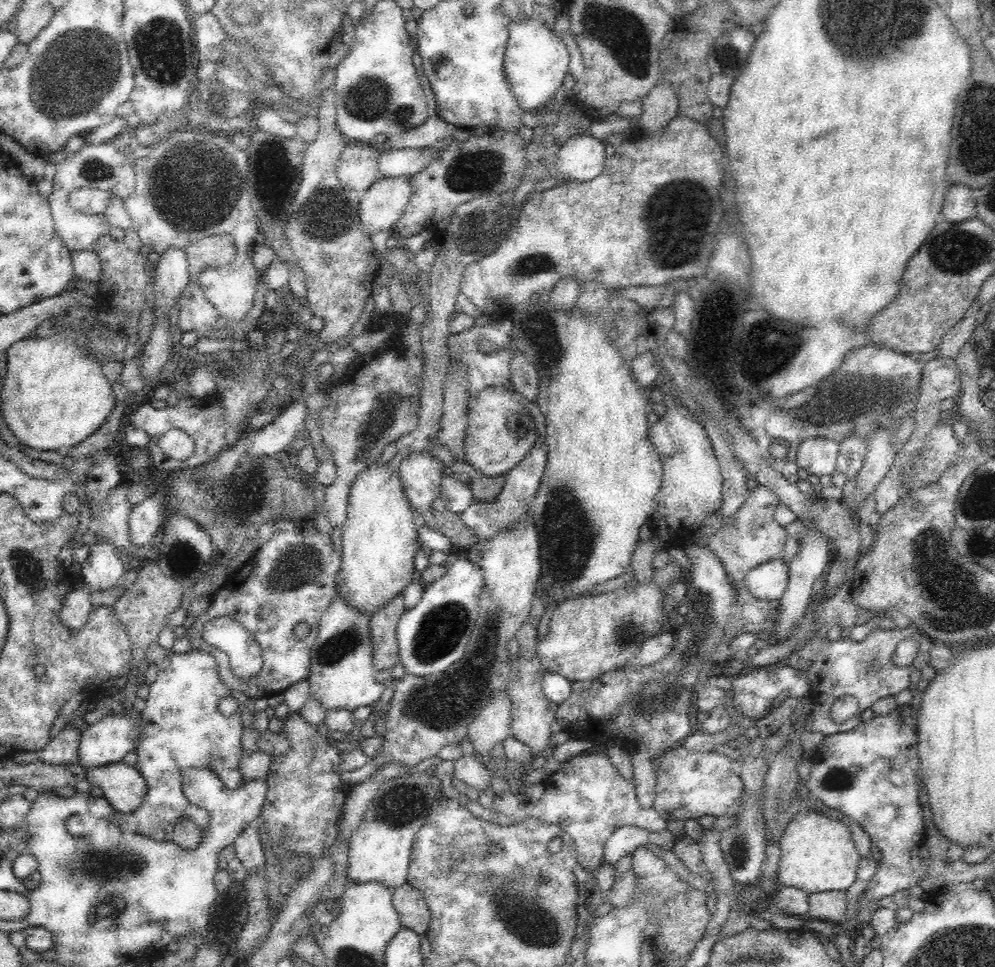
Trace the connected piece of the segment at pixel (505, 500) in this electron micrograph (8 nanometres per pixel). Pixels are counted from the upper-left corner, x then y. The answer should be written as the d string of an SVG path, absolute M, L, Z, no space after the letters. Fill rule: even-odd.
M538 436L536 442L532 444L530 452L516 464L505 475L505 484L502 490L498 493L496 498L492 501L477 501L473 499L470 506L461 512L464 524L473 532L478 535L479 540L486 540L494 534L498 534L500 530L510 528L514 522L518 522L526 512L529 511L530 503L536 496L539 484L541 483L543 473L547 461L547 446L544 437Z

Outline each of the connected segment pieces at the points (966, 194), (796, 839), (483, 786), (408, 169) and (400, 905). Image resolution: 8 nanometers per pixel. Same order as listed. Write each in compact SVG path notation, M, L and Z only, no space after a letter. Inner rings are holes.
M950 185L946 194L941 220L962 222L977 217L975 201L971 196L972 189L964 185Z
M799 811L779 838L781 858L777 868L777 886L800 888L807 893L846 891L856 880L861 858L854 847L854 839L842 820L824 814Z
M465 755L454 762L453 776L456 776L479 793L484 791L490 793L490 790L492 790L490 773L492 771L482 763L481 758L475 755Z
M432 147L380 150L378 169L383 178L398 178L398 176L410 178L430 162L434 151Z
M410 883L393 889L392 904L400 917L402 927L416 934L425 934L430 924L431 914L426 899Z

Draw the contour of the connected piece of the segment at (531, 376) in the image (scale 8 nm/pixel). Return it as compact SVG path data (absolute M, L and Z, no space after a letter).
M515 353L510 360L512 386L529 400L530 403L537 399L538 373L537 368L531 366L530 361L521 353Z

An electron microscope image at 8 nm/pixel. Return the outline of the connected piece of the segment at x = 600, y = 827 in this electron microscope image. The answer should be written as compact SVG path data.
M596 748L584 750L569 761L562 762L556 772L546 777L544 788L546 796L540 800L540 816L526 816L524 806L518 804L512 789L505 790L501 796L494 795L493 809L513 822L540 818L542 822L558 825L572 837L578 863L587 872L592 872L603 864L604 844L617 828L630 825L650 832L660 832L668 824L653 808L640 807L633 781L625 780L612 765L610 757Z

